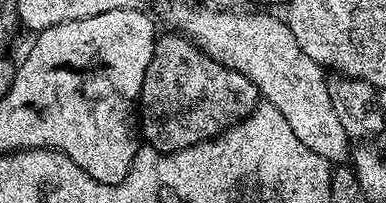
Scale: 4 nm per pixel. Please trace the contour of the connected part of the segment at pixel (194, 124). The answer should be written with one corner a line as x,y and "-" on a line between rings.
175,31
170,32
164,37
163,34
156,36
153,59
149,59
145,83
141,83
141,95
137,106
137,125
141,130
142,140
152,145
159,153
181,151
202,141
213,140
226,129
246,119
261,100
259,89
246,75
214,61
187,37

